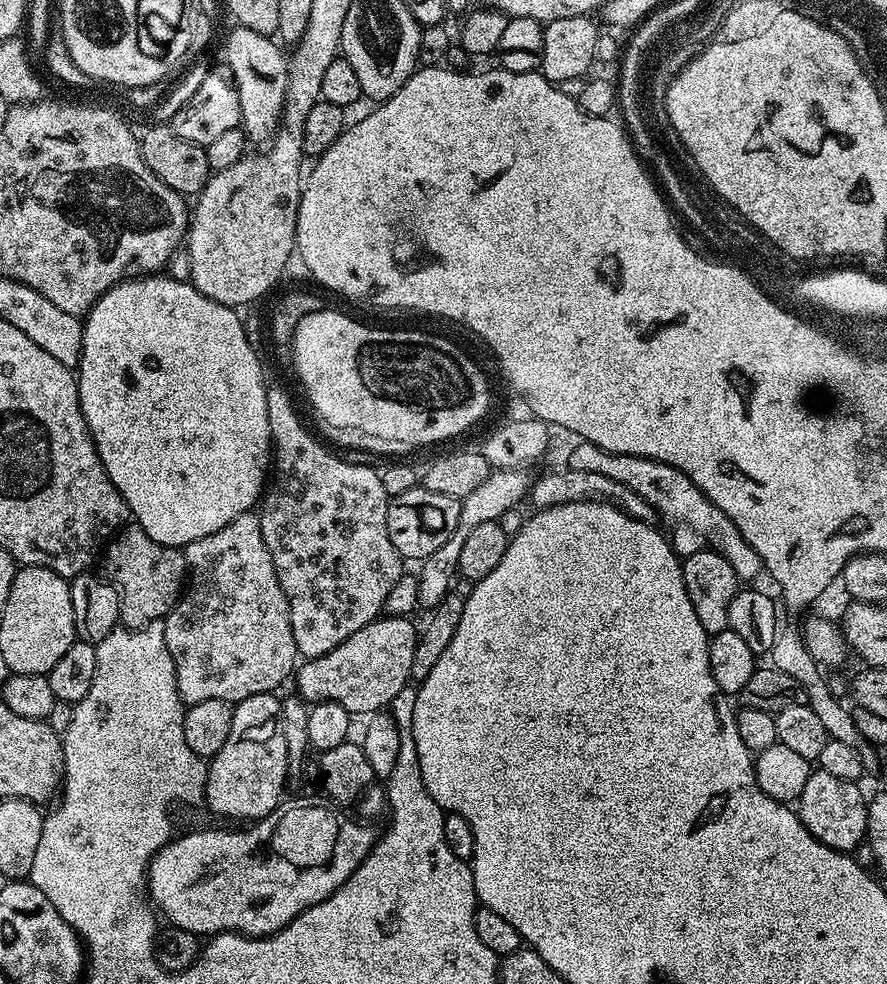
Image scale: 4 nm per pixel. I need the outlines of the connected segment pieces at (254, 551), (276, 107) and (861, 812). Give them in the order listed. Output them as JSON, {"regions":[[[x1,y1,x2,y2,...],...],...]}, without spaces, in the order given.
{"regions":[[[255,511,244,512,222,530,185,544,182,551,190,579,186,591,163,619,180,699,191,706,210,698,235,702,250,698,250,694,275,693,276,687,293,675,298,653,286,594,278,582,270,550,266,550,259,515]],[[241,26,234,28,224,40,223,63,231,72,238,90,240,123,249,141,268,142,275,136,276,129,280,127,280,117,284,114,284,100,288,89,288,56,271,35]],[[814,770,806,778,806,790,802,790,798,801,800,821,826,846,839,852,855,853,856,847,865,843,868,834,868,806,866,796,860,793,857,782,842,782,825,772]]]}

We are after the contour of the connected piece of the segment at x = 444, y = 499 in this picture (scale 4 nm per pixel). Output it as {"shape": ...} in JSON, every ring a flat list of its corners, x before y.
{"shape":[[422,486,406,490,406,494,391,497,388,506,390,542,394,542,405,561,422,562,427,556,434,554,438,546,443,546,450,534,454,534,459,513,460,500,455,496,434,494,434,490,426,490]]}

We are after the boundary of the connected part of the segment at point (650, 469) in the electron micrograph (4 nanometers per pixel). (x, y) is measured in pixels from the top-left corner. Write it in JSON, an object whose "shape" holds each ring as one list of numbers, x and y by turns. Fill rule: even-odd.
{"shape":[[580,440,572,448,572,453,566,462,569,469,584,469,594,474,605,475,606,478,620,482,629,487,634,494,641,495,652,507,653,513,660,516,672,527,670,539,672,549,676,555,683,558,703,552,709,546,711,551,722,554,730,566,734,566,736,577,742,582,752,582,759,572,765,571,764,563,758,558,754,546,742,538,738,526,730,522,730,518,698,486,694,484,681,468,675,468,672,464,658,462,651,458,631,456,630,454,614,454,610,450,604,450,602,446,594,446,589,440]]}

